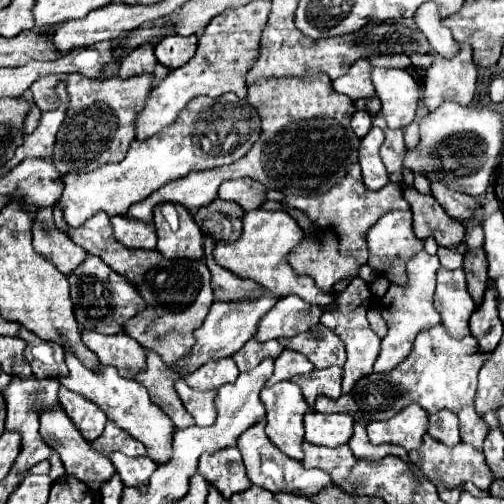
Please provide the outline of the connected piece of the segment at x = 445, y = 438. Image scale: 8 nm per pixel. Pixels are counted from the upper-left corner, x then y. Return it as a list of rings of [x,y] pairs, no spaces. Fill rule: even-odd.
[[[440,410],[436,414],[430,414],[428,434],[446,446],[456,446],[460,442],[458,416],[450,410]]]

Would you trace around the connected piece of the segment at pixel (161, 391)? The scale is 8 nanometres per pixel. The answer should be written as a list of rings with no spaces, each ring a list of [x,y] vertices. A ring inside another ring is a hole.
[[[148,352],[146,362],[148,362],[148,368],[142,374],[138,374],[136,380],[148,390],[150,400],[172,418],[178,430],[194,426],[192,416],[188,416],[174,388],[178,374],[170,372],[170,368],[160,360],[160,356],[156,356],[156,352]]]

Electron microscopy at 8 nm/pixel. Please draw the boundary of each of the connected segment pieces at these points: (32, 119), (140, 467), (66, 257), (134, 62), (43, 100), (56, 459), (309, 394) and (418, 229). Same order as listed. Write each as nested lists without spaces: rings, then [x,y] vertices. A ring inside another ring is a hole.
[[[32,106],[32,110],[30,110],[30,114],[26,116],[26,134],[32,134],[36,128],[38,128],[38,122],[40,122],[40,116],[42,116],[42,112],[36,108],[36,106]]]
[[[112,452],[110,460],[122,480],[124,486],[132,486],[132,488],[142,488],[148,484],[148,478],[152,476],[152,472],[156,470],[154,460],[150,460],[148,456],[138,456],[138,458],[128,458],[122,452]]]
[[[44,208],[38,212],[34,222],[34,250],[42,254],[46,260],[50,260],[64,276],[68,276],[68,272],[72,272],[76,266],[84,262],[86,252],[58,228],[50,226],[54,226],[52,208]]]
[[[152,42],[140,44],[138,48],[134,48],[134,50],[124,58],[118,76],[120,76],[122,80],[126,80],[126,78],[136,76],[136,74],[152,74],[156,62],[158,62],[158,60],[156,60],[156,56],[154,56],[154,44],[152,44]]]
[[[52,74],[52,76],[46,76],[46,78],[40,78],[32,84],[30,88],[30,94],[36,102],[36,106],[42,110],[42,112],[50,112],[52,108],[60,106],[58,96],[56,96],[56,86],[60,84],[60,76]]]
[[[52,450],[52,456],[50,456],[50,462],[52,462],[52,470],[50,470],[50,478],[56,482],[58,478],[62,478],[62,476],[66,476],[66,470],[64,470],[64,466],[60,464],[60,456],[56,456],[56,452]]]
[[[332,366],[326,370],[312,370],[310,374],[302,374],[302,376],[292,378],[292,382],[300,386],[302,396],[312,410],[312,404],[316,402],[316,396],[320,396],[320,394],[324,394],[332,400],[340,398],[340,394],[342,394],[342,390],[340,390],[342,368]]]
[[[404,188],[404,198],[408,200],[414,214],[414,234],[420,240],[434,238],[438,246],[456,250],[464,238],[464,226],[458,220],[452,220],[434,196],[424,196],[416,188]]]

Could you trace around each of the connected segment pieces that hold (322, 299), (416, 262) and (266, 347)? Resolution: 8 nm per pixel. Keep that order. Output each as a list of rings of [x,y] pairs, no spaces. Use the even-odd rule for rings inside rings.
[[[258,208],[244,216],[244,230],[236,242],[232,242],[232,244],[220,242],[214,248],[214,260],[222,268],[230,270],[232,274],[236,274],[240,278],[250,278],[250,280],[262,284],[266,290],[270,290],[278,298],[294,294],[294,296],[300,296],[302,300],[306,300],[308,304],[326,306],[334,300],[334,294],[328,294],[328,292],[322,292],[320,288],[316,288],[316,282],[310,276],[296,274],[288,262],[288,254],[302,242],[302,238],[304,238],[304,232],[290,214],[286,214],[282,210]]]
[[[424,250],[412,258],[408,262],[408,276],[410,282],[408,286],[398,286],[398,284],[390,284],[388,292],[382,298],[382,318],[388,324],[388,334],[382,340],[382,350],[380,356],[374,364],[374,372],[390,372],[392,368],[396,368],[412,350],[414,338],[424,332],[430,330],[432,326],[440,324],[440,314],[434,308],[434,288],[436,288],[436,270],[440,268],[438,256],[430,256]]]
[[[252,338],[232,358],[234,358],[234,362],[236,362],[236,366],[238,366],[240,372],[248,372],[248,370],[256,368],[264,358],[278,358],[280,352],[282,352],[282,346],[278,344],[278,340],[256,342]]]

